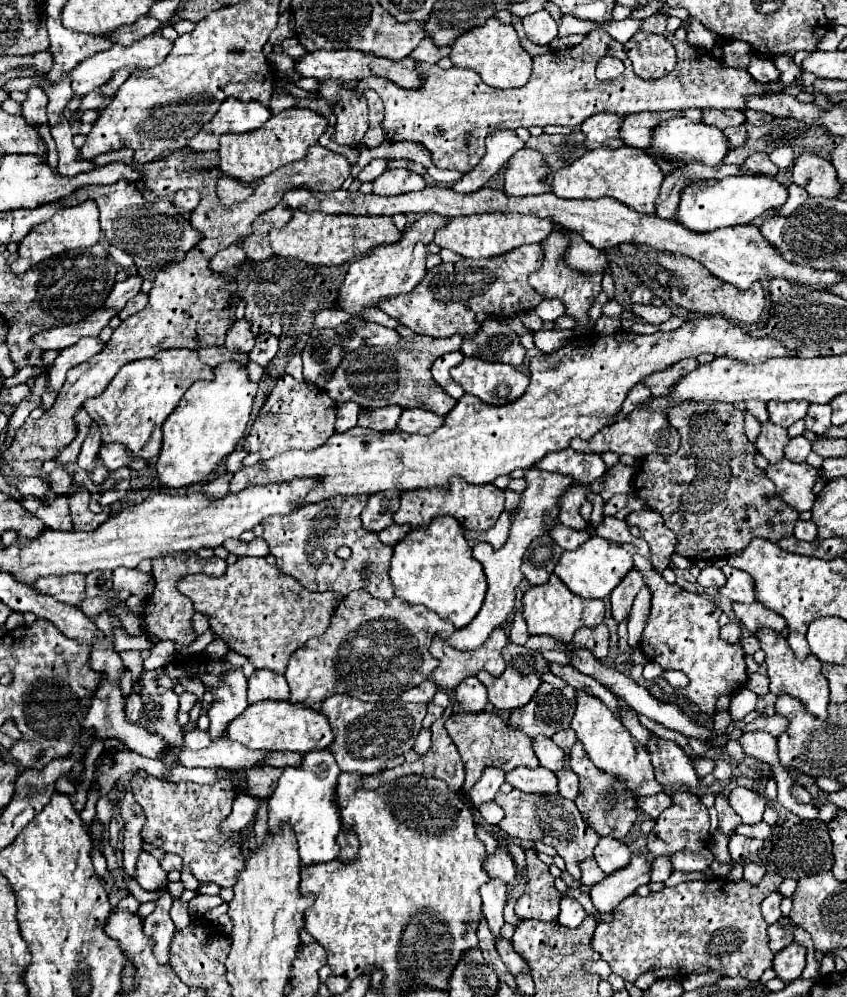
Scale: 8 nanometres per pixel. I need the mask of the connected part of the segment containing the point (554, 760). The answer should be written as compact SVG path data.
M536 737L532 741L532 747L534 747L534 753L542 767L546 767L550 771L558 771L566 765L566 753L552 739Z

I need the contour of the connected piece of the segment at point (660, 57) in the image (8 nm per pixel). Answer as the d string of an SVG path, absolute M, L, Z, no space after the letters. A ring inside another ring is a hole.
M638 31L638 35L632 37L630 43L634 43L634 39L638 39L640 53L628 53L628 57L638 77L660 79L674 69L676 51L674 51L674 45L666 37Z

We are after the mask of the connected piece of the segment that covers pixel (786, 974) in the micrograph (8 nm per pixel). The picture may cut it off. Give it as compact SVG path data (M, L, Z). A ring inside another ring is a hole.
M792 943L790 947L778 951L772 961L772 969L776 971L778 979L782 979L782 981L798 979L804 965L806 965L806 951L798 943Z

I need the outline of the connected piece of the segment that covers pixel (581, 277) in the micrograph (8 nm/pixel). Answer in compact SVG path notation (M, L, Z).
M554 225L554 231L550 233L550 237L540 243L542 251L544 251L544 259L542 259L542 267L530 275L530 285L538 293L542 293L546 299L552 299L552 297L562 299L566 305L566 313L576 317L578 333L586 333L588 327L584 327L584 325L588 323L590 303L602 291L602 273L592 273L592 275L574 273L574 269L566 269L566 265L562 265L562 253L566 253L566 245L570 245L570 241L566 241L566 237L562 237L562 229L564 229L562 225Z

